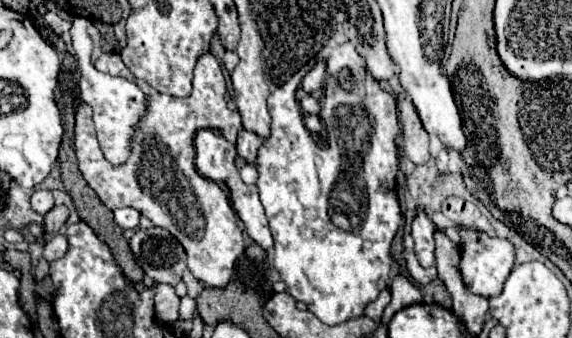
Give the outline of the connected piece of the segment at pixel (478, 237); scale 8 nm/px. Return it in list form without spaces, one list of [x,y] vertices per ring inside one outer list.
[[[459,229],[461,237],[463,237],[463,245],[461,245],[461,275],[463,275],[463,283],[467,285],[467,289],[473,295],[481,295],[485,299],[495,297],[503,291],[505,279],[513,267],[513,259],[515,259],[515,249],[507,239],[499,239],[499,237],[489,237],[487,233],[475,231],[475,229]]]

